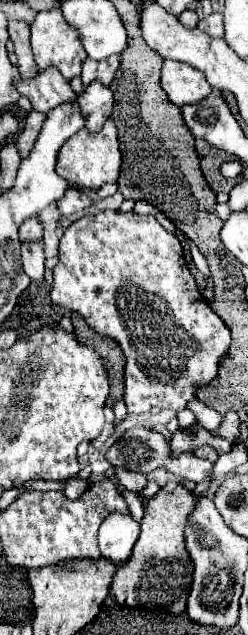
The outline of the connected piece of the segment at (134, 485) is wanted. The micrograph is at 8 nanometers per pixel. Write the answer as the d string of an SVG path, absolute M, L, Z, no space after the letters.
M115 470L115 478L117 478L119 484L123 484L131 492L139 492L147 484L145 474L131 472L131 470Z

